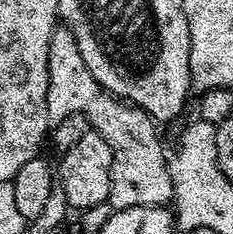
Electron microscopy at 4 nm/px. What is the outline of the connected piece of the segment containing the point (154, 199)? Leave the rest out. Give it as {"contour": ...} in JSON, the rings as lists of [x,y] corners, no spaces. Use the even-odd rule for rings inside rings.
{"contour":[[[56,25],[53,36],[49,40],[49,96],[47,97],[47,120],[54,124],[65,120],[65,116],[80,114],[85,116],[88,127],[98,132],[109,144],[113,152],[113,168],[111,169],[111,196],[109,206],[112,211],[138,206],[167,206],[174,196],[171,183],[168,155],[163,155],[163,142],[159,139],[157,123],[139,106],[130,105],[109,93],[97,80],[93,80],[93,72],[85,68],[85,60],[81,60],[81,52],[73,40],[73,32],[66,26]]]}

